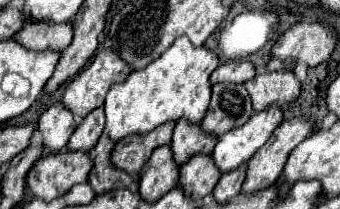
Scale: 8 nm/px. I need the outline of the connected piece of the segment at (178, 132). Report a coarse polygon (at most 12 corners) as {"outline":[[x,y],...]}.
{"outline":[[177,121],[171,149],[183,165],[195,153],[211,153],[217,137],[201,125]]}

